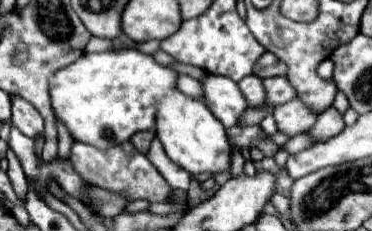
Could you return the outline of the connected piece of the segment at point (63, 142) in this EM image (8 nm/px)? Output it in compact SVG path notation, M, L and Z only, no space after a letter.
M57 120L57 132L58 132L58 152L57 157L61 160L69 158L73 139L69 134L66 126L61 124L61 120Z

